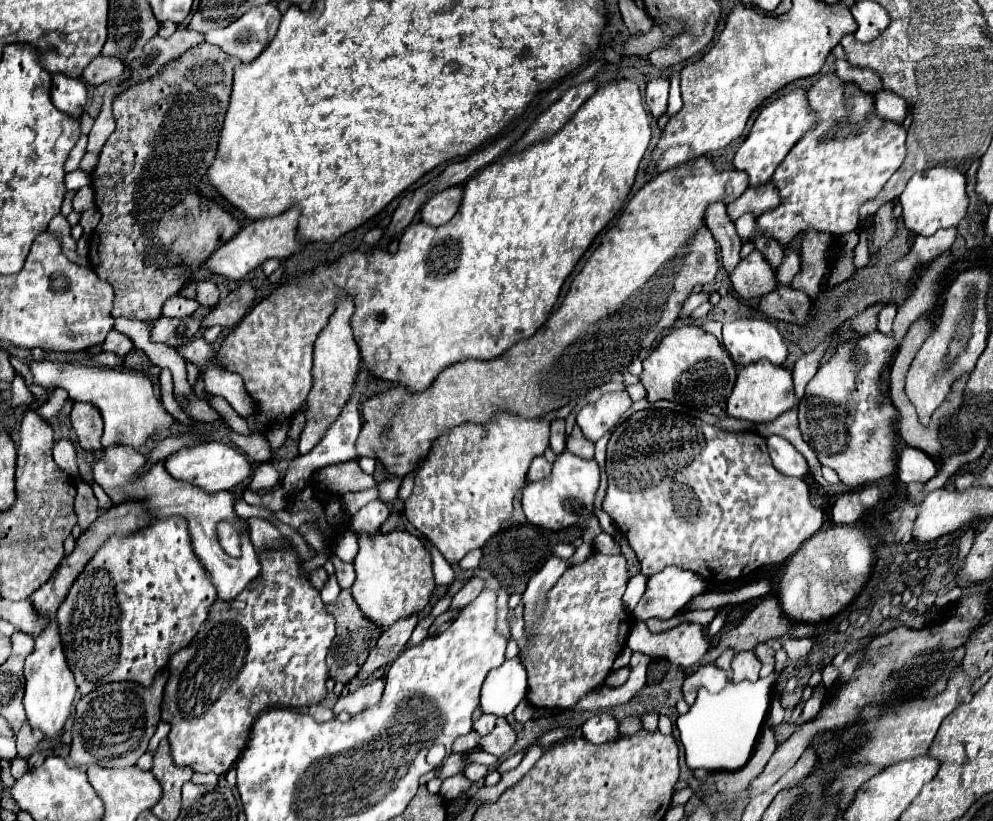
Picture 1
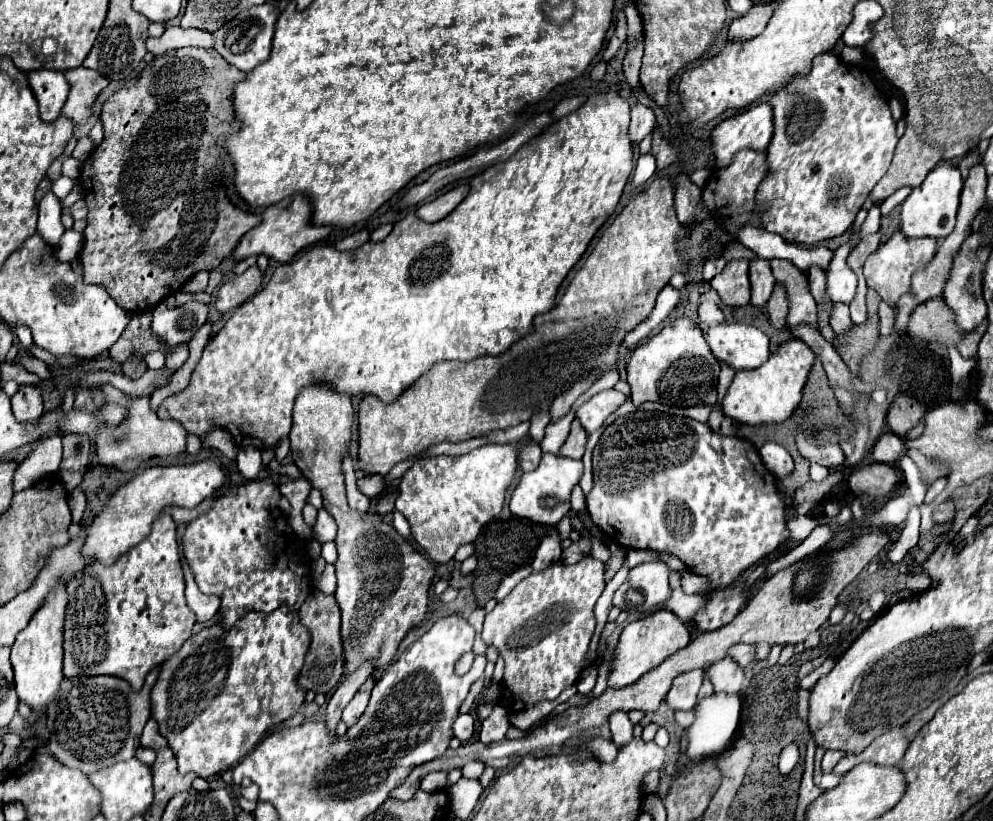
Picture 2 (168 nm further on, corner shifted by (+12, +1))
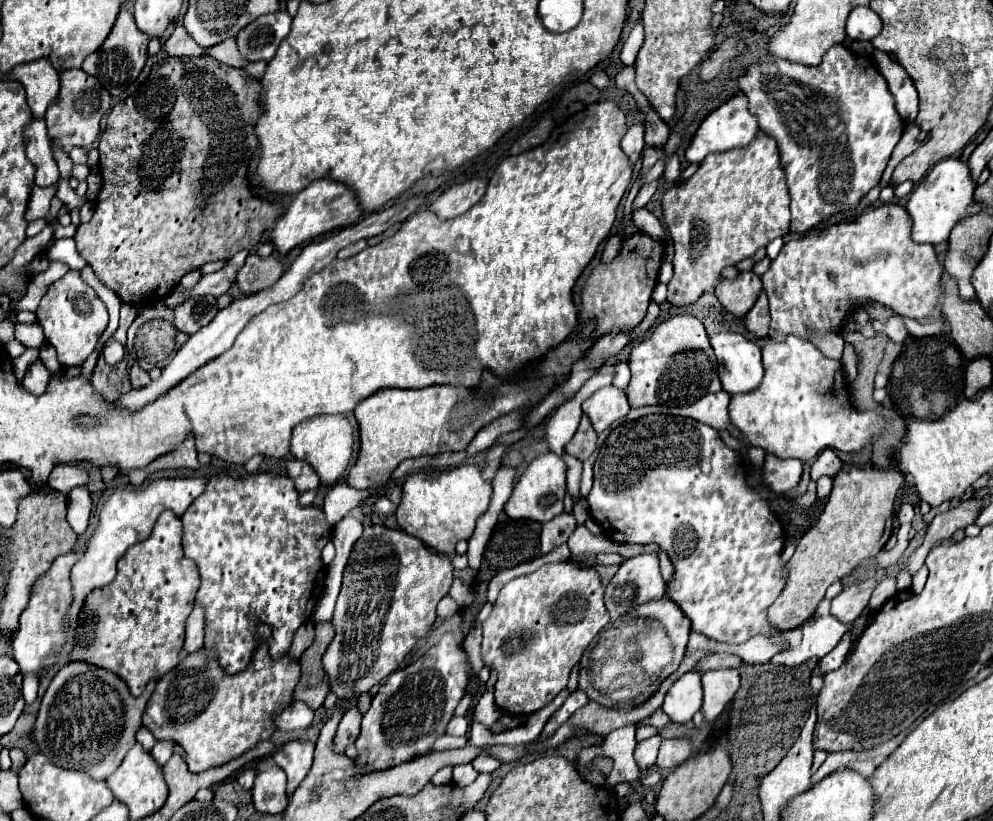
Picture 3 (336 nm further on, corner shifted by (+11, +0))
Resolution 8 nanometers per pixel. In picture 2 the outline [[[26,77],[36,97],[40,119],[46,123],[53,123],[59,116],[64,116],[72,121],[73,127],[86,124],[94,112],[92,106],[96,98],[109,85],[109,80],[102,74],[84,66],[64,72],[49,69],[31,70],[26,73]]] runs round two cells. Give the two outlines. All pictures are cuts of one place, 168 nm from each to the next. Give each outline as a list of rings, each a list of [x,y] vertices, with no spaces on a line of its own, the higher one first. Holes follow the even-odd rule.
[[[74,68],[63,72],[70,85],[69,96],[62,107],[61,116],[72,121],[73,127],[83,126],[92,116],[96,98],[109,85],[109,80],[92,69]]]
[[[49,69],[31,70],[26,73],[26,77],[36,97],[40,119],[46,123],[55,122],[61,116],[70,90],[63,72]]]

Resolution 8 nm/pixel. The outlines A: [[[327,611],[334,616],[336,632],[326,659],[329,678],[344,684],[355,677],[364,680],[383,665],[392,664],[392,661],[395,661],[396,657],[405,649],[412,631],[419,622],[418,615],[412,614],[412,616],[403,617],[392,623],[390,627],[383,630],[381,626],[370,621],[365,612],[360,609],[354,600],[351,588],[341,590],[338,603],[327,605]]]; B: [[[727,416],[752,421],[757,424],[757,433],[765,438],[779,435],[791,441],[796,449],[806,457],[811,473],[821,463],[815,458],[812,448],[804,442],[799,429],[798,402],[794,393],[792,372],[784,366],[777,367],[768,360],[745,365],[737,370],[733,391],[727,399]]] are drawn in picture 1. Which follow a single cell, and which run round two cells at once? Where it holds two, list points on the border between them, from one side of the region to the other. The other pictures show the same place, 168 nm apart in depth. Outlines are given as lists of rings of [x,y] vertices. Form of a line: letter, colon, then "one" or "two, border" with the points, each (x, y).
A: two, border (383, 630), (365, 658), (357, 676)
B: two, border (797, 405), (785, 410), (769, 422), (757, 424)

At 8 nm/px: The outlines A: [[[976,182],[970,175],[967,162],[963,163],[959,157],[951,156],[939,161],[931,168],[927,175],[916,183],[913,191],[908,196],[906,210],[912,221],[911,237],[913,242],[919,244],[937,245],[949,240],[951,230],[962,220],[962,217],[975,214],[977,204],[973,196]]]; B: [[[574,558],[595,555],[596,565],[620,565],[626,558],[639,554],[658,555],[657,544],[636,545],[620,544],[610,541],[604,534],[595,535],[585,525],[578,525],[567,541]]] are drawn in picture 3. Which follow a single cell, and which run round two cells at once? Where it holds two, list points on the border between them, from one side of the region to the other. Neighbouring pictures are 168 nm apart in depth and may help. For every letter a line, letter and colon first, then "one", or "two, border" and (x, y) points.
A: one
B: two, border (595, 556), (600, 552), (617, 552), (625, 558)

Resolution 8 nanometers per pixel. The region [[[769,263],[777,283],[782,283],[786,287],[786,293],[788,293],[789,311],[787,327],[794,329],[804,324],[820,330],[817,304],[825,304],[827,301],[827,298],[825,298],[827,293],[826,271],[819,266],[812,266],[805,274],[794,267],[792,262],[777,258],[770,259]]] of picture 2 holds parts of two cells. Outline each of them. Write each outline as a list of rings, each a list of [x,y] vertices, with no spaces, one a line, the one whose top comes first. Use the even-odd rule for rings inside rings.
[[[774,258],[769,263],[777,283],[782,283],[788,293],[787,327],[794,329],[804,324],[820,330],[817,303],[810,293],[806,274],[788,260]]]
[[[812,266],[806,273],[810,293],[817,304],[825,304],[827,293],[826,271],[819,266]]]

